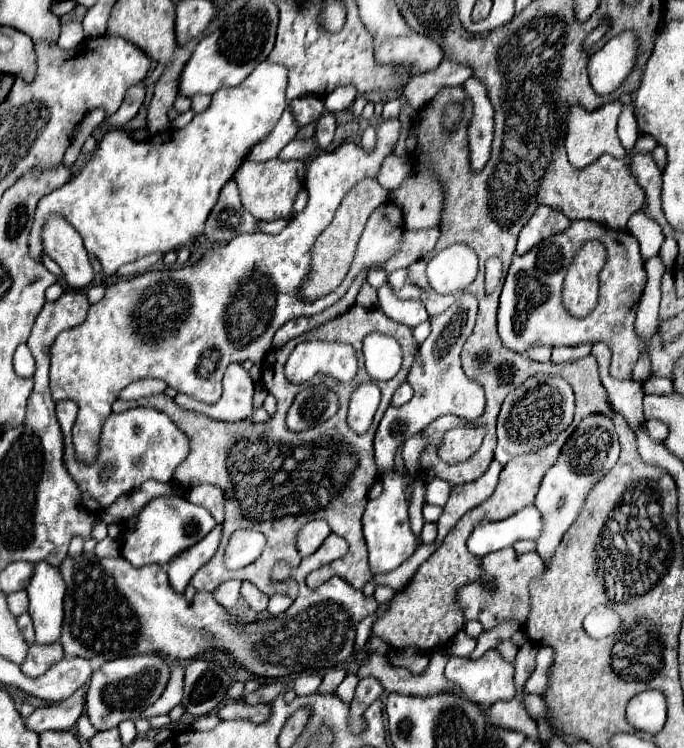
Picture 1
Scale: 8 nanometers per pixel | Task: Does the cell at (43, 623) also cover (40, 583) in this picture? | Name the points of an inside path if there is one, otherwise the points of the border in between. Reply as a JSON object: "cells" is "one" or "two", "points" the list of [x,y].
{"cells":"one","points":[[46,601]]}

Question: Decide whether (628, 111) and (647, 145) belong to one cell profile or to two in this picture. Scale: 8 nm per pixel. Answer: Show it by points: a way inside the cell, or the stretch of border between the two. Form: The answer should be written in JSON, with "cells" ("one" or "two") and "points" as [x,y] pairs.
{"cells":"two","points":[[631,154],[635,146],[635,143],[641,134]]}

